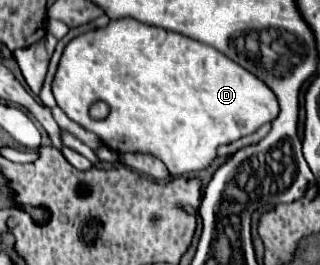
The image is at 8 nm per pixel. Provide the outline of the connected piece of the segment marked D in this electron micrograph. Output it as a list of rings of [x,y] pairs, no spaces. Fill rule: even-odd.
[[[115,19],[109,21],[107,27],[91,29],[73,39],[59,61],[53,79],[53,95],[57,105],[73,121],[99,135],[115,153],[151,153],[167,165],[173,177],[205,169],[215,159],[219,145],[251,135],[263,123],[271,123],[279,113],[273,91],[253,73],[225,59],[221,51],[187,39],[181,33],[145,25],[135,19]],[[95,101],[105,101],[111,107],[107,119],[93,121],[89,117],[89,107]]]

